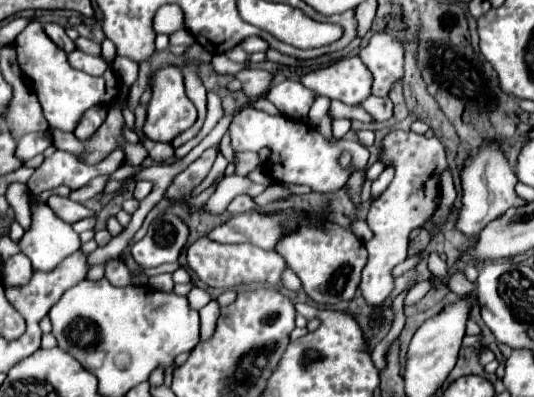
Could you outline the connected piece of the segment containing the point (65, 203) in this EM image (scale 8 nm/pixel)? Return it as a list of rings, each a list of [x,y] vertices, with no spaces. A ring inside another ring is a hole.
[[[51,196],[49,206],[51,206],[51,210],[53,210],[61,220],[65,220],[65,222],[69,222],[69,224],[75,224],[77,220],[95,216],[95,212],[89,210],[89,208],[85,208],[83,204],[73,202],[73,200],[69,200],[69,198],[61,198],[61,196]]]

